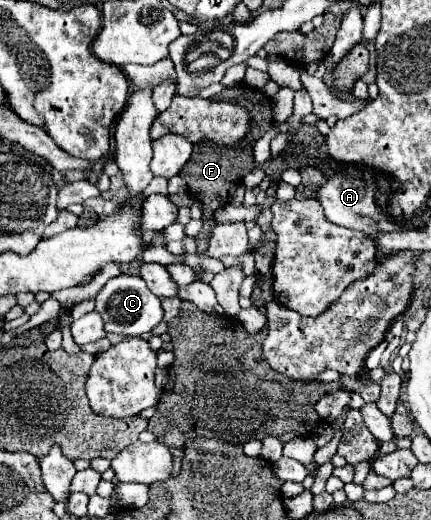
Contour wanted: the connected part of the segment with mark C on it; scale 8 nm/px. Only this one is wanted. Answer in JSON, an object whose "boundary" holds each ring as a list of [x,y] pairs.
{"boundary":[[[120,273],[118,277],[110,279],[100,293],[96,295],[96,313],[104,319],[104,331],[116,335],[142,335],[152,331],[162,321],[162,305],[160,299],[146,287],[146,283],[138,275]]]}

